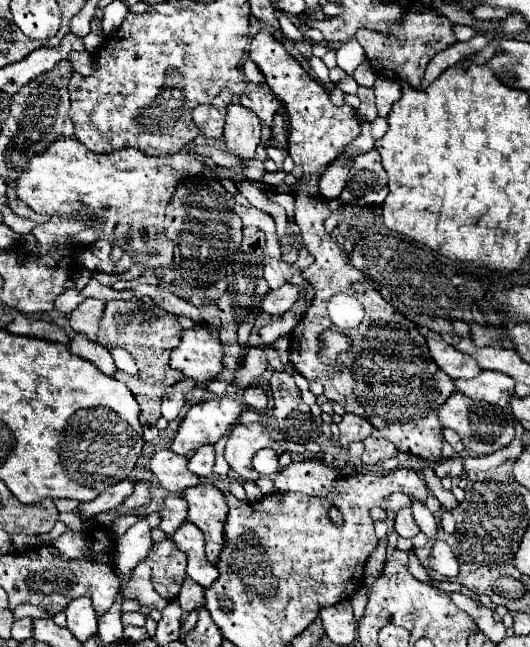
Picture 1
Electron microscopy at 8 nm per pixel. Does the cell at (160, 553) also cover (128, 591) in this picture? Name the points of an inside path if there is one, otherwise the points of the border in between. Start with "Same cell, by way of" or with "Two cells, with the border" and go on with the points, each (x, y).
Two cells, with the border (145, 561), (151, 567), (152, 570), (151, 582), (153, 583), (153, 588), (162, 597), (165, 597), (168, 601)

